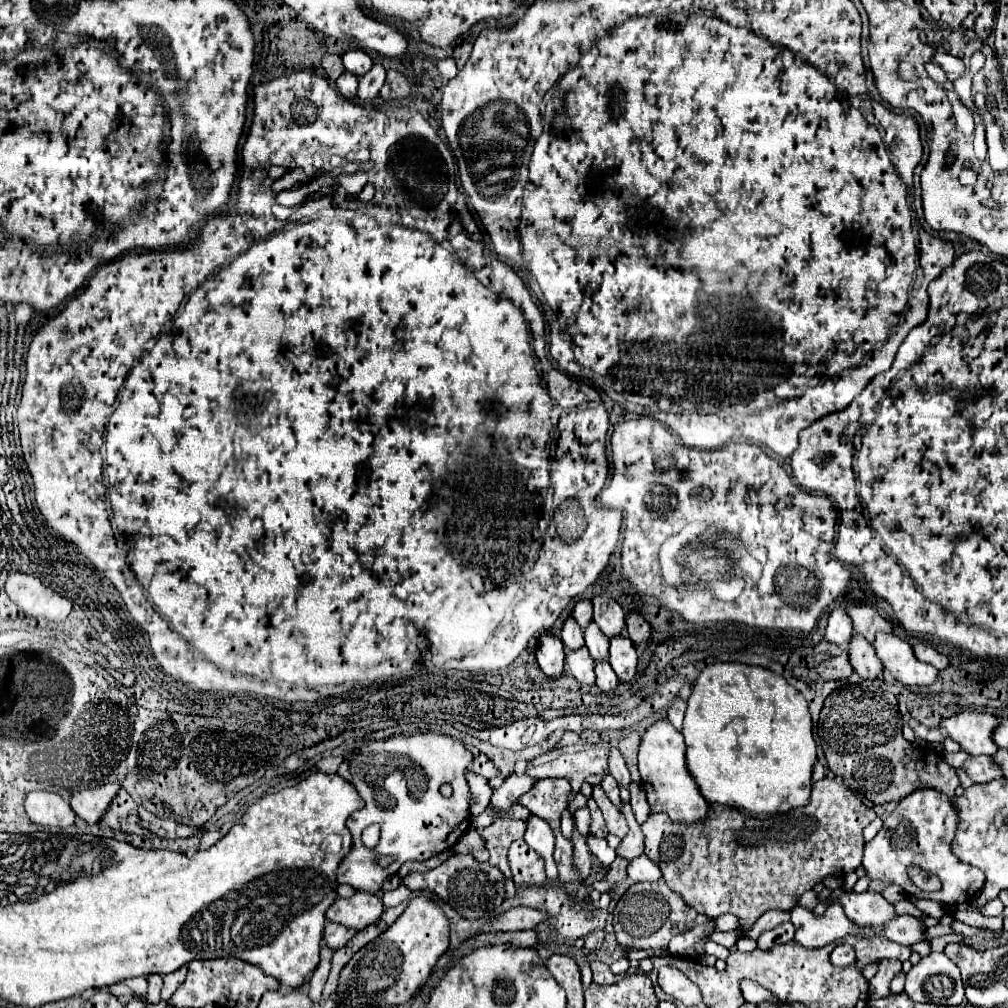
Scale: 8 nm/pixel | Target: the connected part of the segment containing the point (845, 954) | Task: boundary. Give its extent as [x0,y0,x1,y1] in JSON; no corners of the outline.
[831,943,855,969]

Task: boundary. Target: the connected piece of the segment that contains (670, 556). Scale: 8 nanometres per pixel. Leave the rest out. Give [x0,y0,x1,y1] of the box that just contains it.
[601,417,851,635]

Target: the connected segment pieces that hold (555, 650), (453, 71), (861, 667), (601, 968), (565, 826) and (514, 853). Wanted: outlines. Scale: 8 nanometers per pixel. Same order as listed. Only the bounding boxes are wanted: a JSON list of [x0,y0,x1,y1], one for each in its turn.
[[537,633,565,677],[437,59,457,81],[849,635,883,679],[591,961,620,985],[560,809,575,839],[509,841,547,887]]

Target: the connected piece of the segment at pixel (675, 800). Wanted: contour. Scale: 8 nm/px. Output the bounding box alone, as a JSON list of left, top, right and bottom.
[639,721,709,823]

